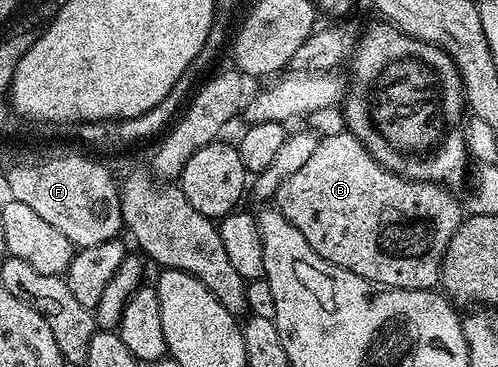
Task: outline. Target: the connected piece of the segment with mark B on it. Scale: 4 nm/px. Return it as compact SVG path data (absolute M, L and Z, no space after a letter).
M342 133L320 141L304 166L281 184L274 205L309 240L313 252L325 260L389 290L435 290L440 285L439 269L445 248L465 217L461 202L447 191L450 189L446 185L416 182L387 169L354 134Z

